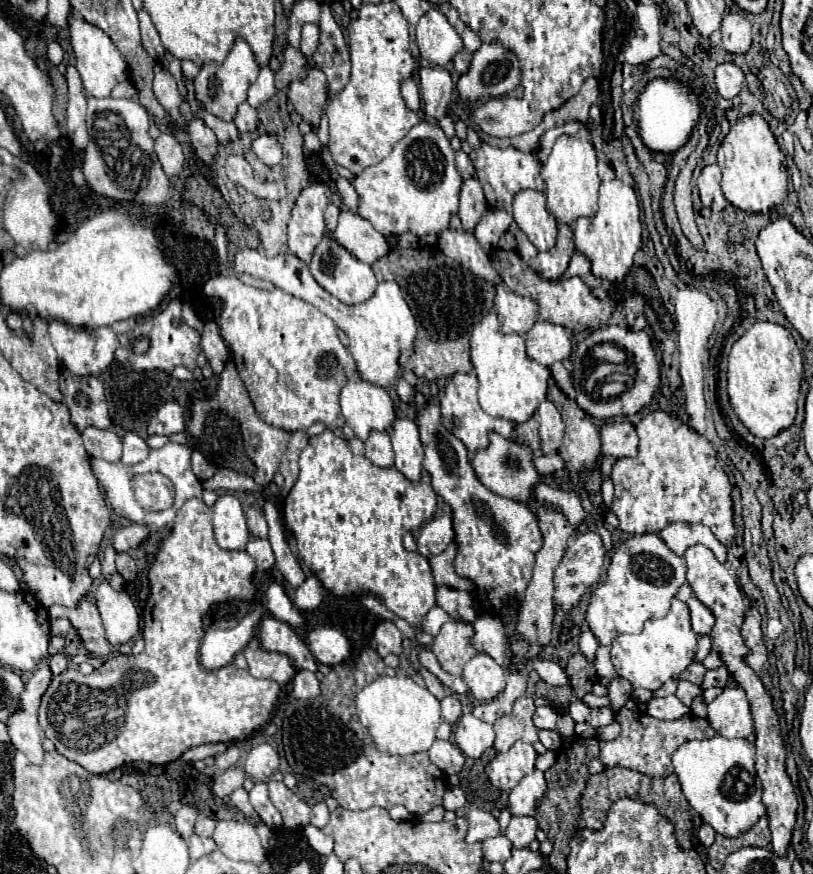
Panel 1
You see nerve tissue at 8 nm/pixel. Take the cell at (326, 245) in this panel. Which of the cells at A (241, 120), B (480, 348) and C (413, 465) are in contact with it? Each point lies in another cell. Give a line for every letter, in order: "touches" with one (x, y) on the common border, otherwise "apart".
A: apart
B: apart
C: apart

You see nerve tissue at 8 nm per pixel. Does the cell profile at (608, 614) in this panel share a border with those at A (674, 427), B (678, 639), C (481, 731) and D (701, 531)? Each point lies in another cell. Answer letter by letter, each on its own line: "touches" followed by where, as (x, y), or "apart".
A: touches (643, 533)
B: touches (635, 633)
C: apart
D: touches (667, 546)

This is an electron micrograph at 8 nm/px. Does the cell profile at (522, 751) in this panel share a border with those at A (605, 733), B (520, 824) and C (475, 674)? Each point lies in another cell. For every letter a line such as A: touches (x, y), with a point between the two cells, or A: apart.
A: apart
B: apart
C: apart

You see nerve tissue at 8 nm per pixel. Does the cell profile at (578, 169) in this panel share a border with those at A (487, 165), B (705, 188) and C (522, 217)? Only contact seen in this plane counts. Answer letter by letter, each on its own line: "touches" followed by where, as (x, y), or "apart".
A: touches (542, 177)
B: apart
C: touches (548, 209)

